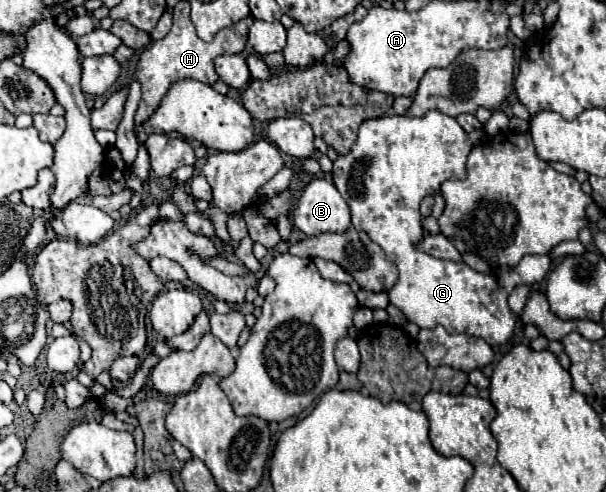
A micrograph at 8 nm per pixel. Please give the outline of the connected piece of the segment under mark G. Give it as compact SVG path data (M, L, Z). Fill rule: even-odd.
M437 110L427 112L423 118L409 118L409 116L373 118L361 124L353 148L347 154L341 154L333 162L333 182L351 208L353 226L357 230L365 230L367 236L383 248L387 258L395 262L399 270L399 280L389 290L389 298L391 298L391 304L397 306L407 316L409 322L417 324L419 328L429 328L429 330L433 330L435 326L443 326L449 334L465 332L469 336L479 336L489 344L503 344L509 340L513 326L515 326L515 314L511 314L507 306L507 296L519 284L541 282L551 270L553 258L549 254L525 256L509 272L496 268L496 270L491 269L487 274L481 274L469 268L465 262L457 264L457 262L441 260L441 258L435 258L417 250L417 244L423 240L421 214L419 214L421 200L427 194L439 192L439 186L445 180L465 180L467 176L465 164L467 164L467 156L471 148L473 144L469 136L465 134L465 130L457 124L457 120Z

